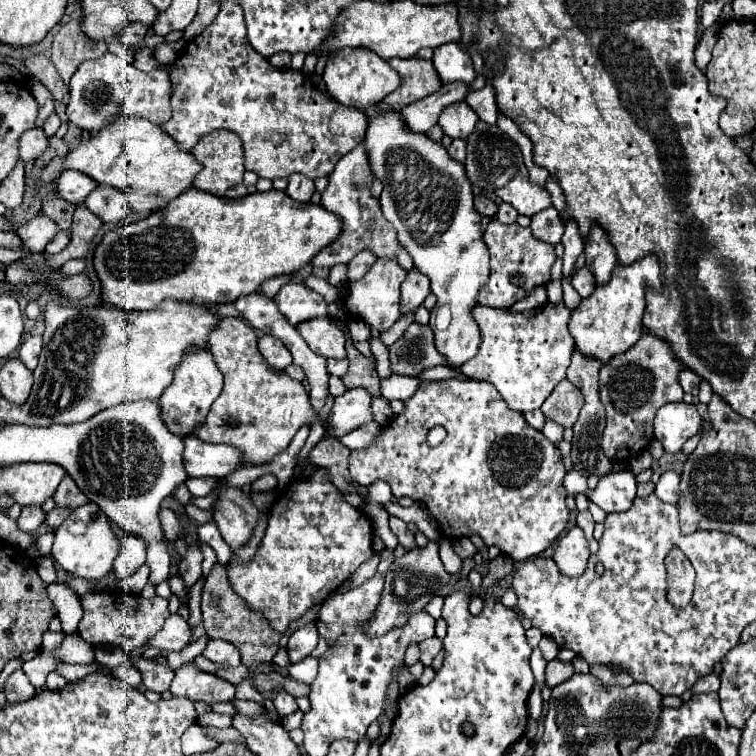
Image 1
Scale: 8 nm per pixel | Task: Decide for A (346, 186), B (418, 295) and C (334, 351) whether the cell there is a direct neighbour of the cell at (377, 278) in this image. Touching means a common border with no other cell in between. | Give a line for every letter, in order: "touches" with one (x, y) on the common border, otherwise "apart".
A: touches (397, 261)
B: touches (400, 293)
C: apart

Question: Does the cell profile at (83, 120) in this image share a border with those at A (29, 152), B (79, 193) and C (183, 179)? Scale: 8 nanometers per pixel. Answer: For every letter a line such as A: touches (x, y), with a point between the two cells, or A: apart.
A: apart
B: apart
C: touches (128, 115)

